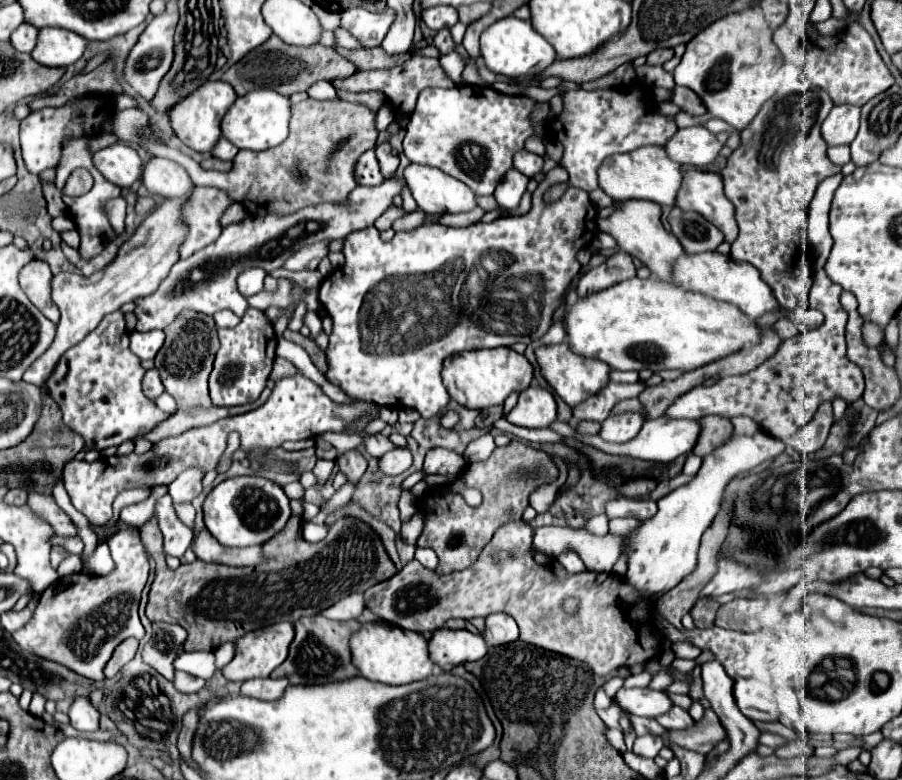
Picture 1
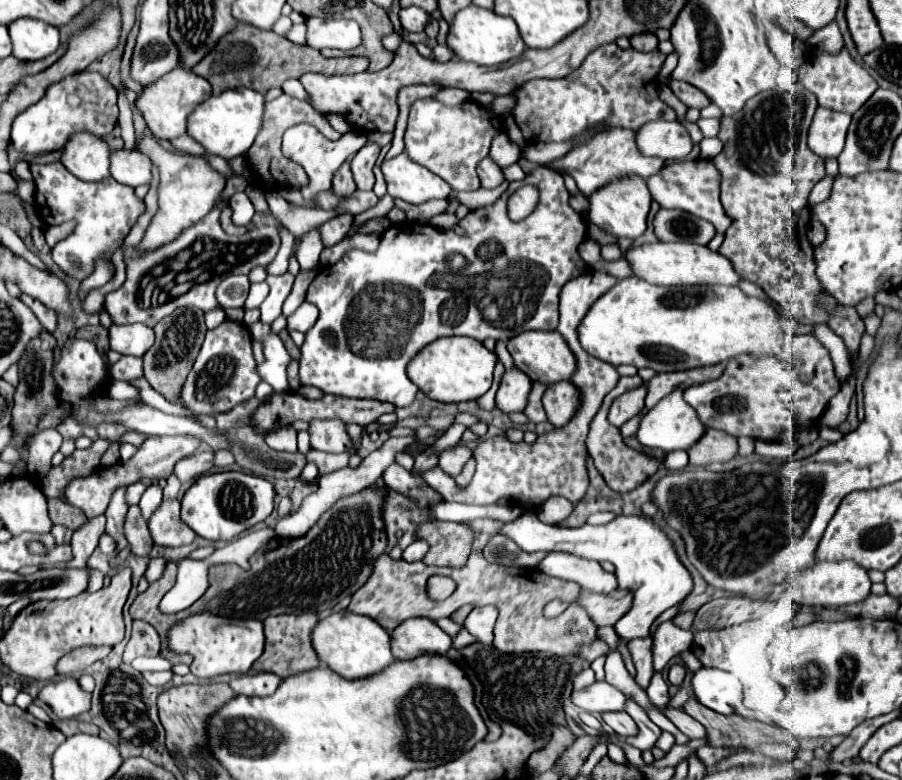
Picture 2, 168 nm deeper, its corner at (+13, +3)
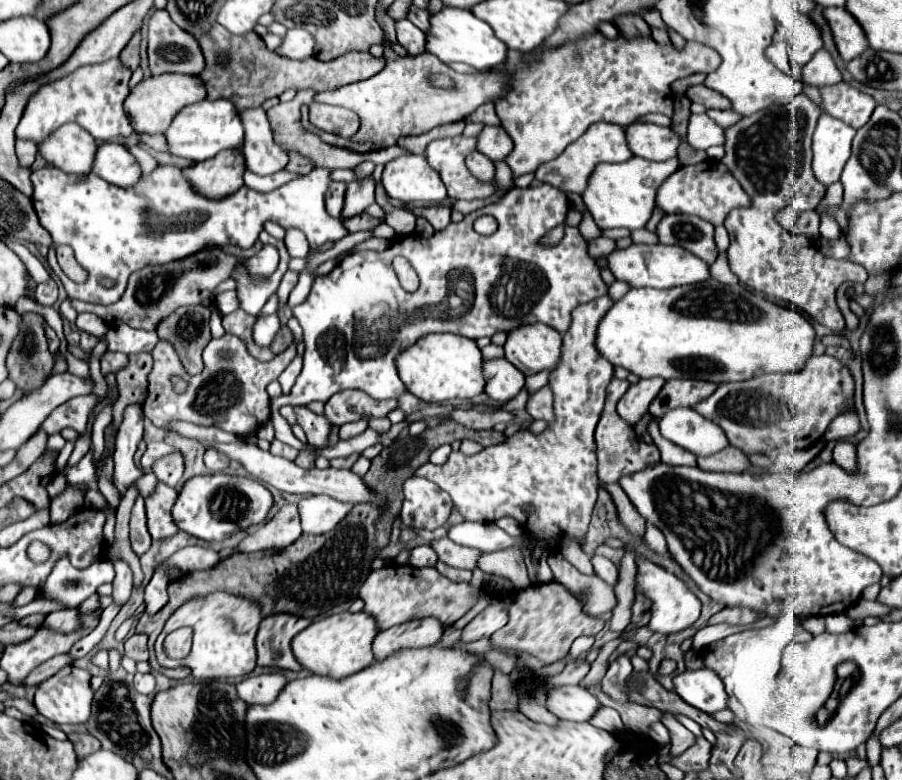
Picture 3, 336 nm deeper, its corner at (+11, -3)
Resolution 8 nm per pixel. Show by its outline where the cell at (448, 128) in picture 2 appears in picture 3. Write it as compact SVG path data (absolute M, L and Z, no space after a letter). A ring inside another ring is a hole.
M465 134L433 140L425 148L429 166L441 176L447 188L447 196L453 200L489 198L495 192L493 184L479 182L465 166L467 156L475 150L477 138L467 138Z

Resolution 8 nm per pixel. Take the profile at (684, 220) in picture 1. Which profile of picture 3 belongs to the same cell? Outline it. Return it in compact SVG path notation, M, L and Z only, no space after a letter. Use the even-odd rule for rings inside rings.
M665 214L657 226L657 238L661 244L681 246L707 264L717 258L717 248L713 242L713 226L699 218L687 214Z

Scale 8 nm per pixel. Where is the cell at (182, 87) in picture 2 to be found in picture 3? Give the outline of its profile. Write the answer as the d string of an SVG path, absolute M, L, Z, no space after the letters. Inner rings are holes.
M161 74L151 76L147 80L141 80L131 94L125 100L125 112L131 120L131 126L139 134L163 134L171 120L177 116L177 112L189 104L195 104L207 96L207 90L203 88L203 82L199 76L185 76L185 74Z

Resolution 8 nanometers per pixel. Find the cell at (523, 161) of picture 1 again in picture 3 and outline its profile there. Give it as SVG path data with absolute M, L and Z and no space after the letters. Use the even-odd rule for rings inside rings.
M485 126L477 136L477 150L489 156L493 162L505 160L511 154L513 142L501 126Z

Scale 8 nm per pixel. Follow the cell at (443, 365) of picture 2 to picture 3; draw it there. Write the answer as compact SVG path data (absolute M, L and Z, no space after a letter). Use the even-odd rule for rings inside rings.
M429 334L413 344L397 358L399 378L411 394L425 402L447 402L447 400L471 400L485 390L483 380L483 354L479 346L465 336L457 334Z

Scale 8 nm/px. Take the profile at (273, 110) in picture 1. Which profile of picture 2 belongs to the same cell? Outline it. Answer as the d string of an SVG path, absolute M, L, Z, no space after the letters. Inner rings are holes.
M249 88L225 90L219 96L209 96L189 114L187 134L195 142L199 142L209 154L217 154L225 160L231 160L235 156L243 156L253 144L255 136L261 130L263 110L265 110L263 94L257 94L255 90L249 90Z

